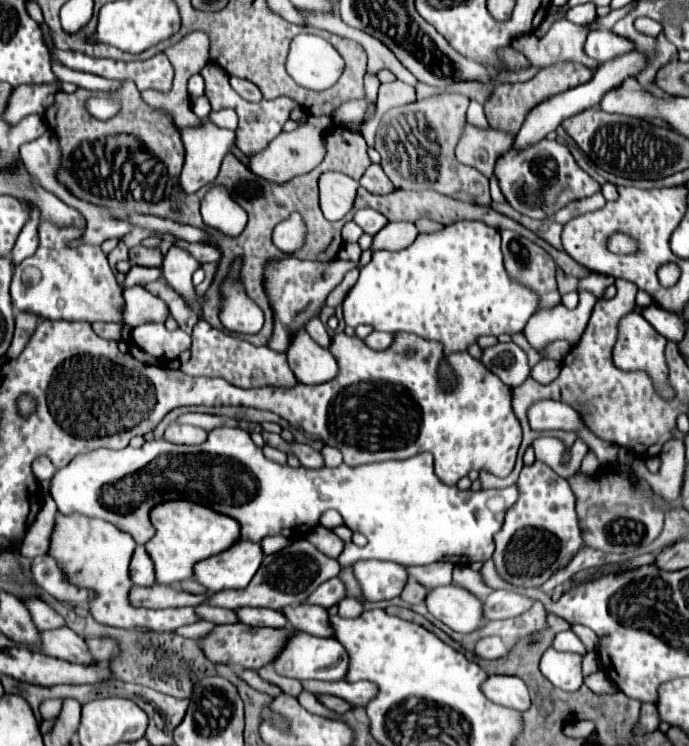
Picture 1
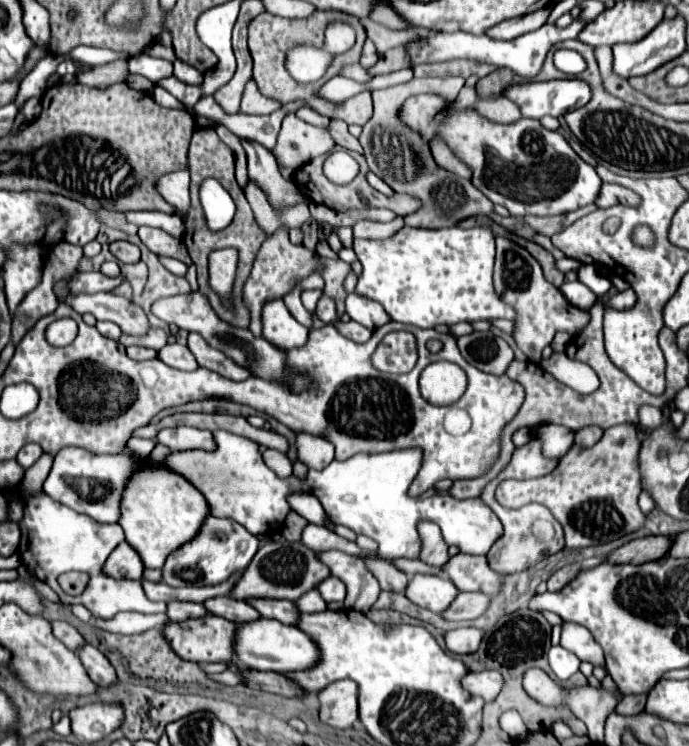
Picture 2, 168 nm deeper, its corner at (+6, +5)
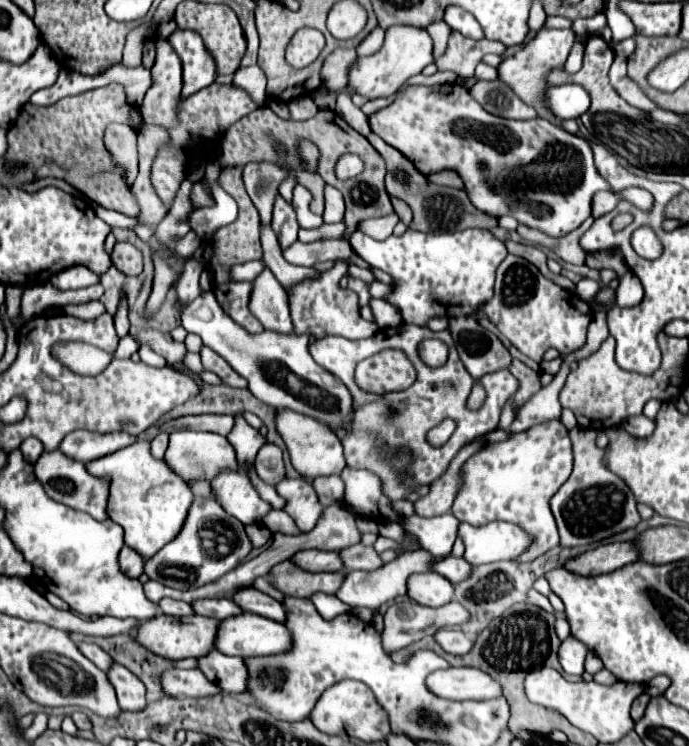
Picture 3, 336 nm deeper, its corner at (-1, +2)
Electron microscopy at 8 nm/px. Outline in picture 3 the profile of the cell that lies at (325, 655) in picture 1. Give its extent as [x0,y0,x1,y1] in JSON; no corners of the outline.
[217,612,291,658]

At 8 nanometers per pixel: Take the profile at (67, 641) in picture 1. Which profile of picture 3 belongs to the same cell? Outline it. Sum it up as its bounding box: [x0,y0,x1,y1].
[107,664,147,712]

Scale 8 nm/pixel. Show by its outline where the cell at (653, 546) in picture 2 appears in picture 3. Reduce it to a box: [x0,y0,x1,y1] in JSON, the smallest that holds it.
[563,542,637,576]

